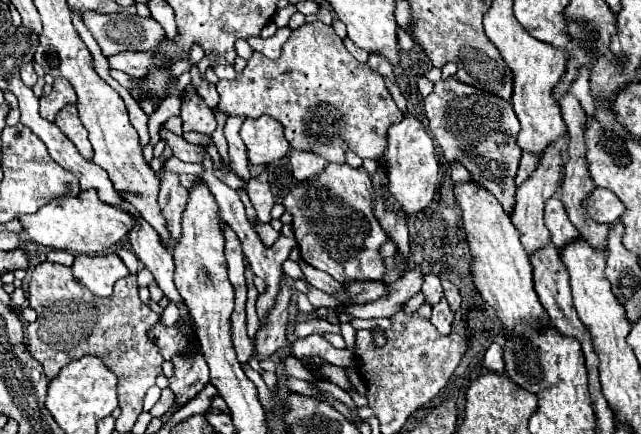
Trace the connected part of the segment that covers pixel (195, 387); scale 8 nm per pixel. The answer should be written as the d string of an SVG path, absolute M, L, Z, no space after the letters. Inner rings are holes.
M200 351L194 357L180 355L172 359L172 363L174 363L174 375L168 381L170 381L172 393L176 395L174 407L182 407L190 399L194 399L204 389L204 385L210 381L208 365L204 357L200 355Z

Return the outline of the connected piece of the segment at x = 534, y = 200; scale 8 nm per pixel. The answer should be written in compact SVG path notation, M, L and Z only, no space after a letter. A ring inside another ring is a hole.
M568 135L560 137L558 141L554 141L540 157L540 163L536 167L536 171L518 187L516 191L516 207L512 213L512 223L520 233L522 245L528 253L534 253L536 249L544 247L546 243L550 243L550 231L544 225L544 203L558 191L562 179L564 179L564 153L568 151Z

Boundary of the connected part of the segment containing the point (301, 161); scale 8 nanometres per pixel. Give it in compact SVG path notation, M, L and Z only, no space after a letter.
M298 149L290 151L290 163L292 163L294 177L298 181L304 181L312 175L318 175L328 165L328 161L322 159L320 155L316 155L312 151L298 151Z

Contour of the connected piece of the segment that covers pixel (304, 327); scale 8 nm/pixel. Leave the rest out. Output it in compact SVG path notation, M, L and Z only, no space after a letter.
M313 319L303 321L295 325L295 333L298 338L304 338L311 334L337 333L341 332L338 324L329 323L327 320Z

